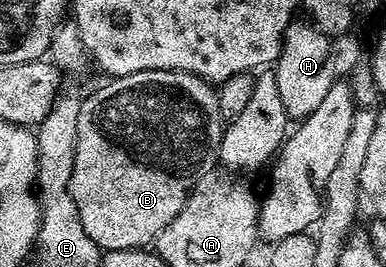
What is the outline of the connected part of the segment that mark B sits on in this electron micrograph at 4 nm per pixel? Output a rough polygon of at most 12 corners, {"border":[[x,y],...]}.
{"border":[[192,72],[85,95],[70,198],[99,251],[153,243],[215,165]]}

